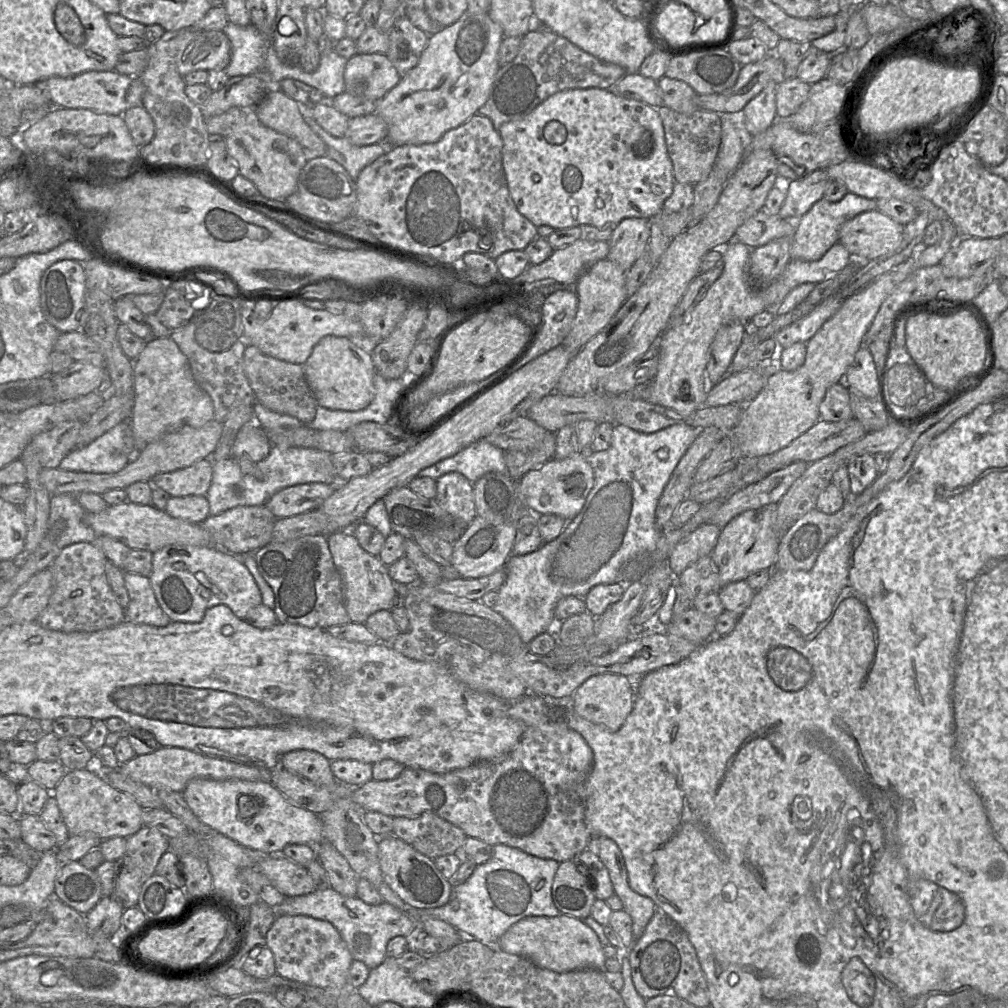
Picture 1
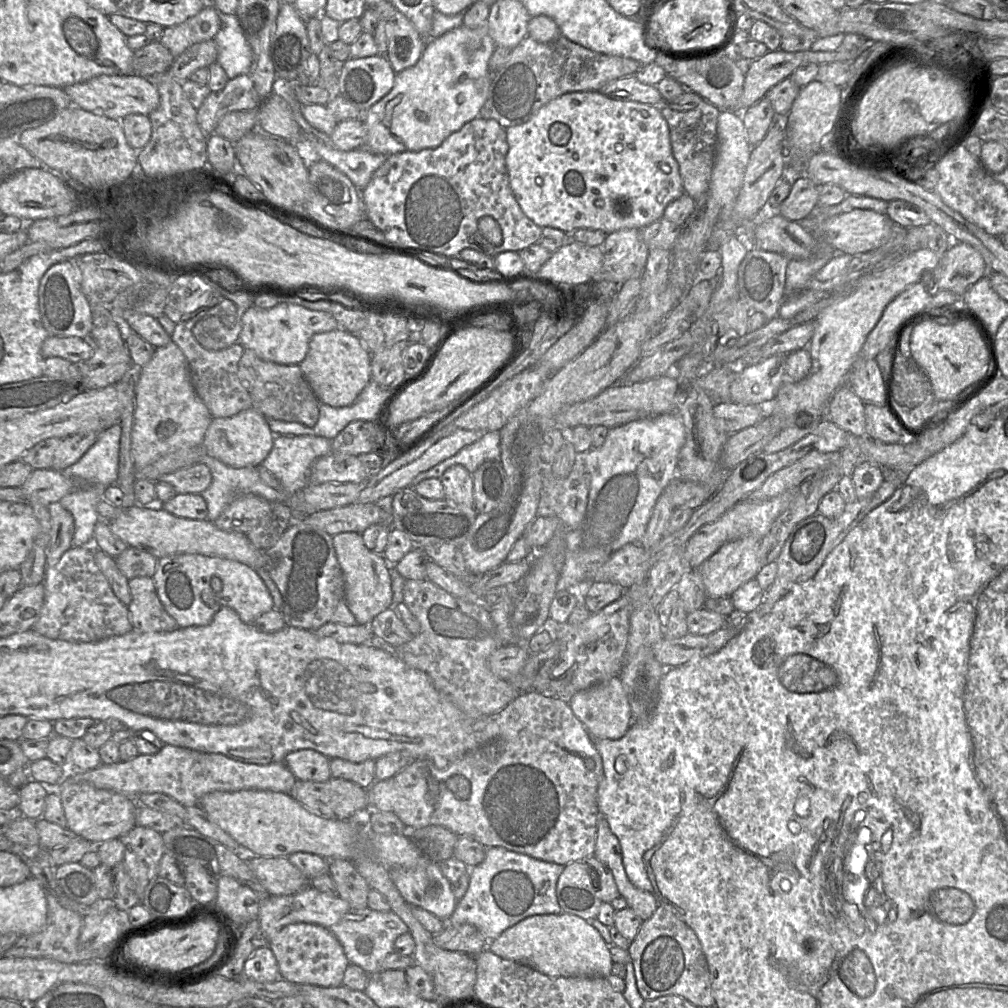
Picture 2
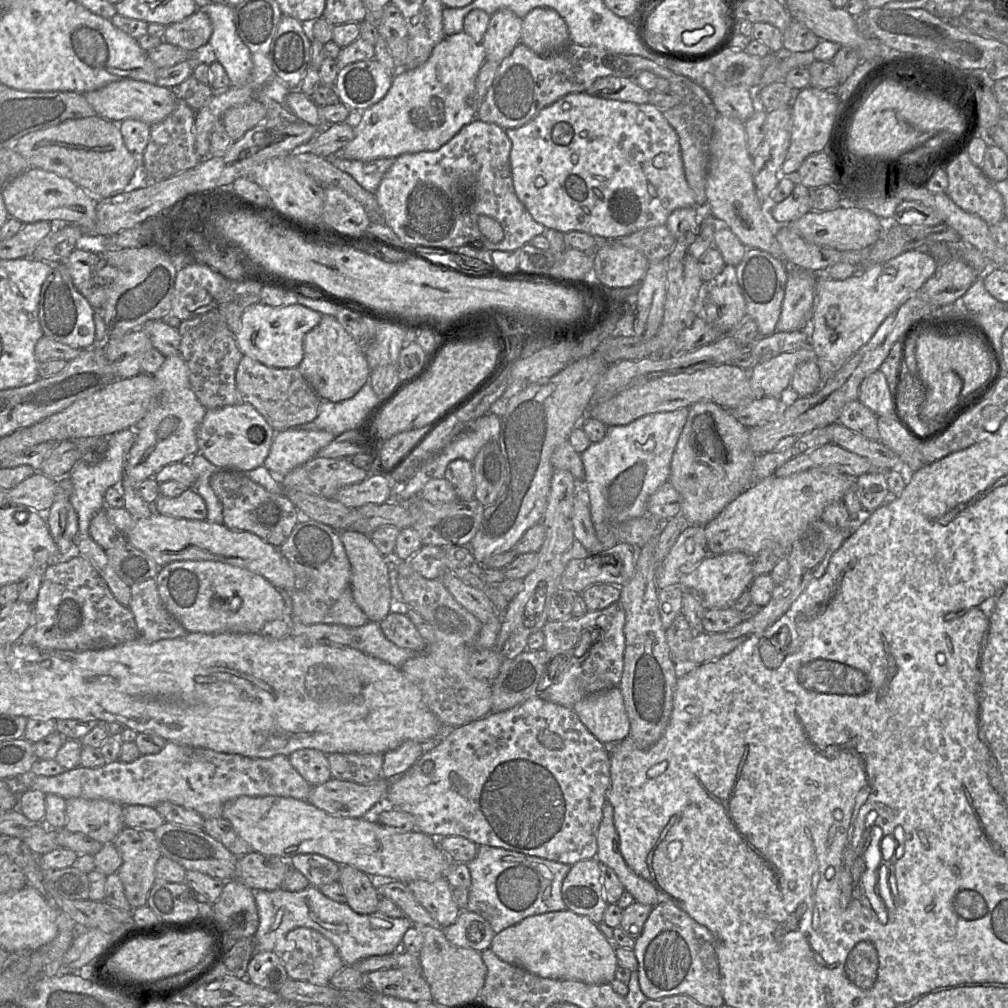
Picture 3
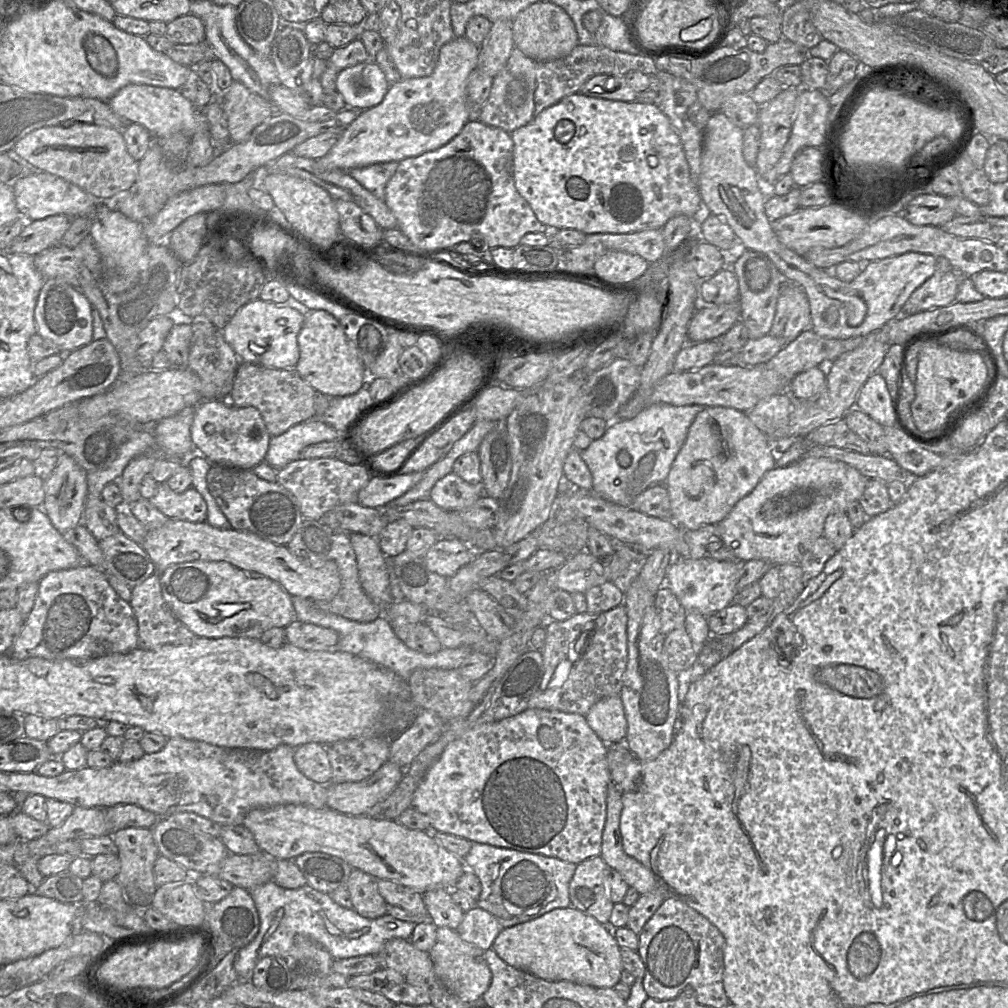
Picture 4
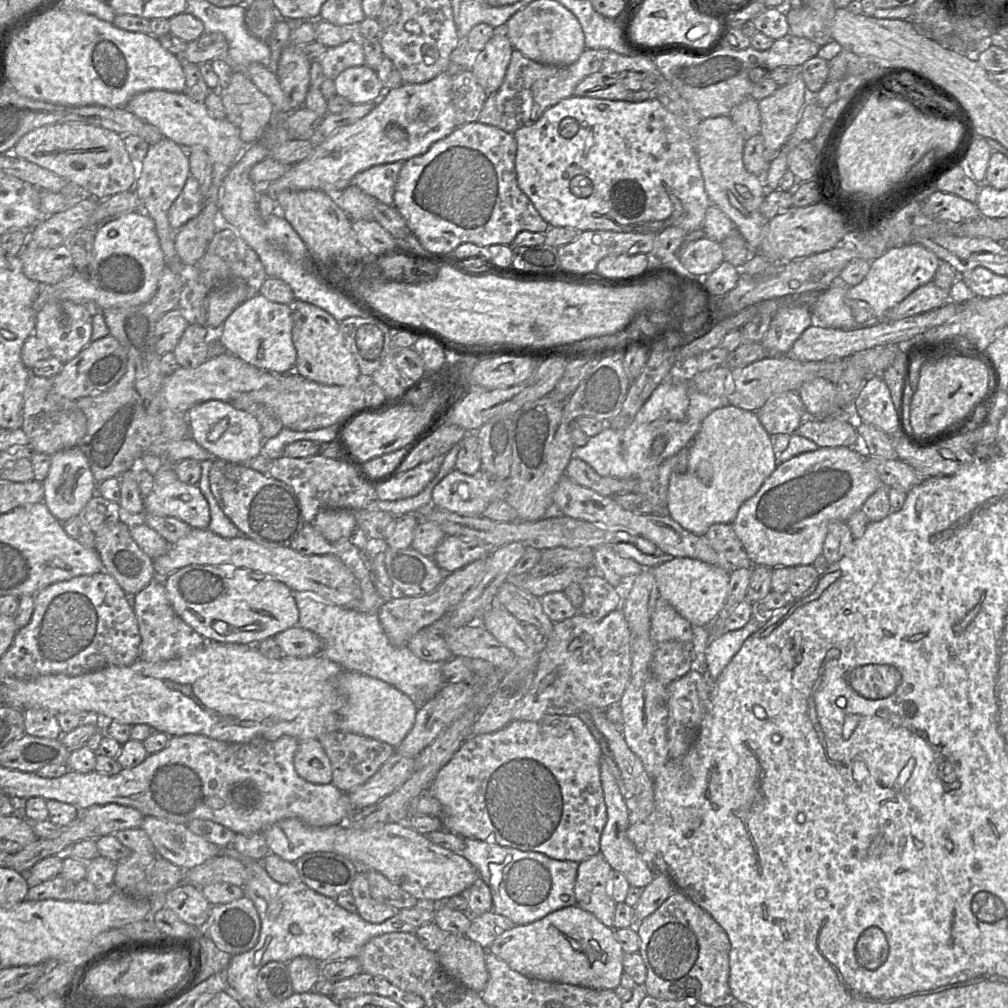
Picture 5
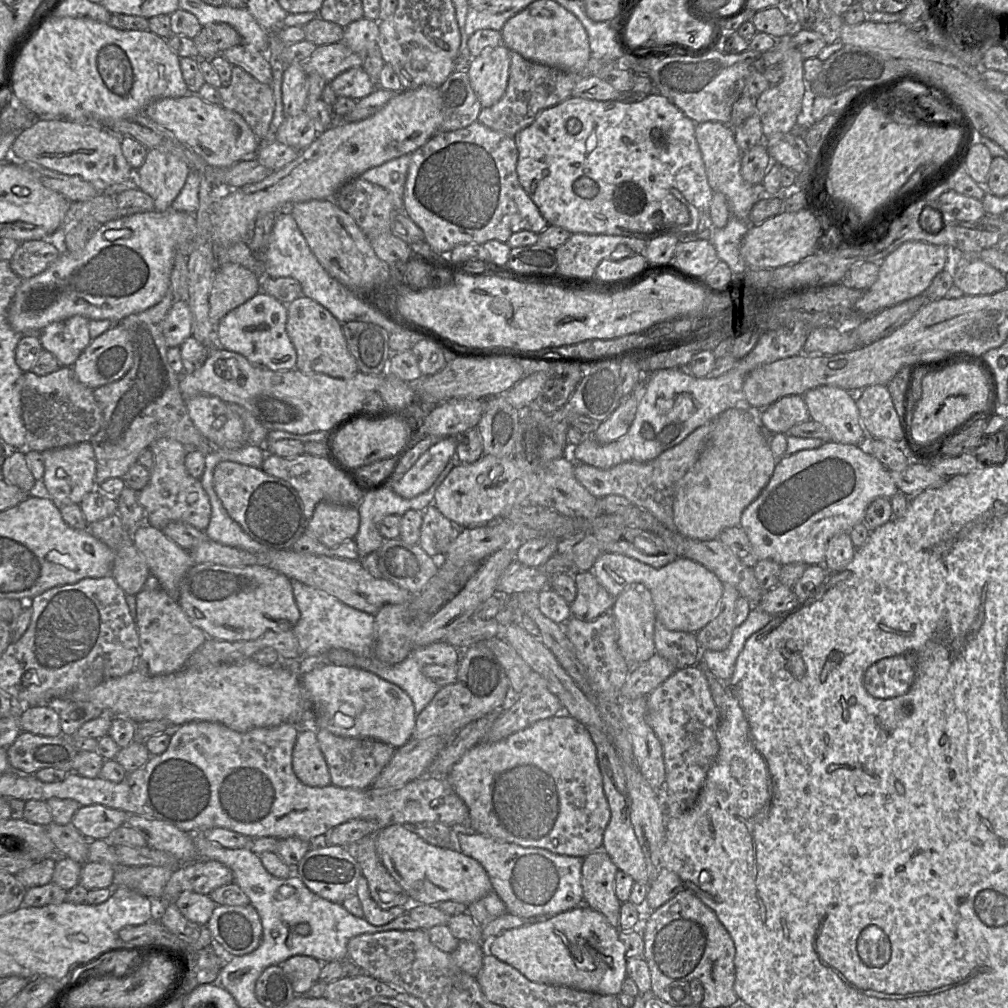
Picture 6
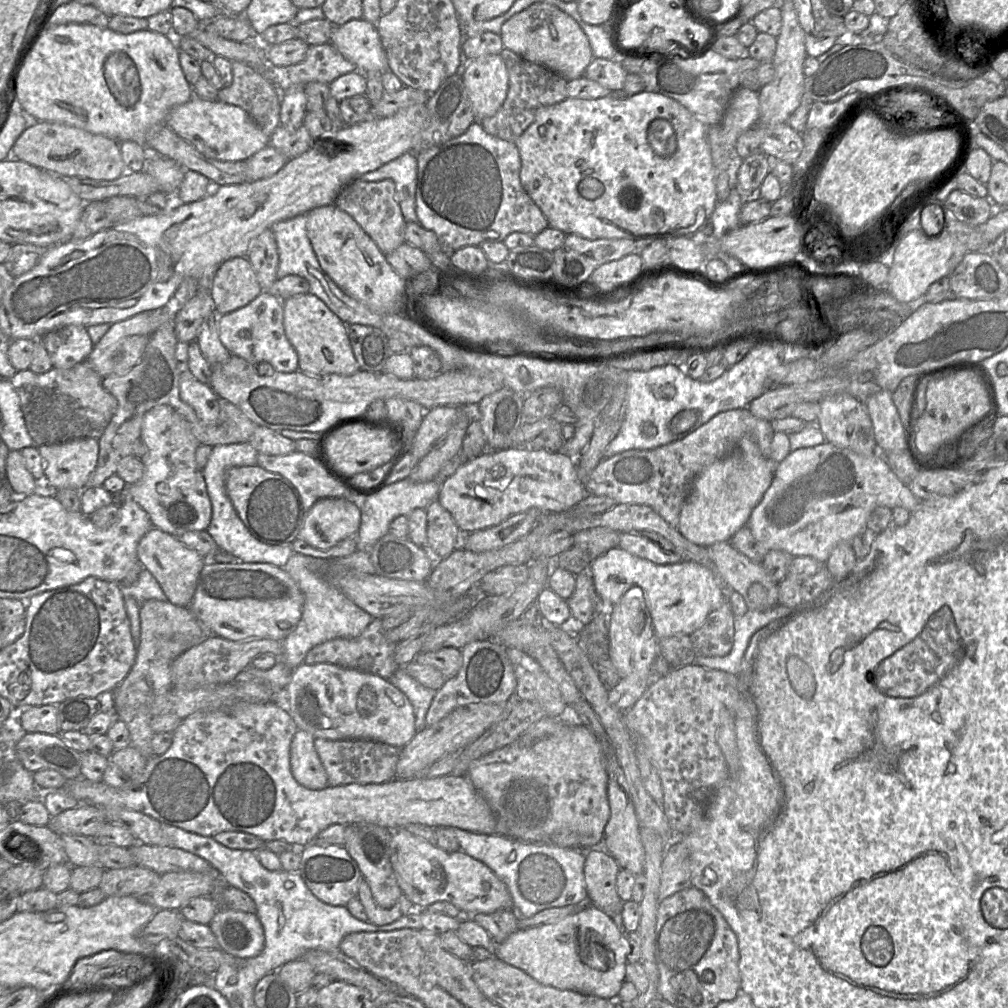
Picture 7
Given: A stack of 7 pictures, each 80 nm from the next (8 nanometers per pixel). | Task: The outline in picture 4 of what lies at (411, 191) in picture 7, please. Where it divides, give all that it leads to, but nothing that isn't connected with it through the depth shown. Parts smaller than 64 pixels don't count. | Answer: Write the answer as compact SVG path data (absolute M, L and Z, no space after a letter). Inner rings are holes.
M399 162L375 163L348 170L348 174L362 187L372 193L379 200L385 198L385 187L394 175Z

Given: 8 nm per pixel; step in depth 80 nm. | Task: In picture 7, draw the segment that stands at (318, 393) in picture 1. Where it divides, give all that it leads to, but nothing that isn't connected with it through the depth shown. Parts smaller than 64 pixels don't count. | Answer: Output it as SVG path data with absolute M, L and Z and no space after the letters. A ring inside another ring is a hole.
M305 293L283 301L285 335L298 355L298 370L312 376L352 375L359 365L347 335L347 325L317 296Z

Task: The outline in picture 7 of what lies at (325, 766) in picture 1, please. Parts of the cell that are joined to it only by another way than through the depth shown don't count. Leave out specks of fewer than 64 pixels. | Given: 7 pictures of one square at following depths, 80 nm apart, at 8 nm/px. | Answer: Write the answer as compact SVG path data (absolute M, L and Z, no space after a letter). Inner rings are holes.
M297 730L290 746L290 767L300 785L311 790L322 790L329 786L328 777L314 740L310 733Z

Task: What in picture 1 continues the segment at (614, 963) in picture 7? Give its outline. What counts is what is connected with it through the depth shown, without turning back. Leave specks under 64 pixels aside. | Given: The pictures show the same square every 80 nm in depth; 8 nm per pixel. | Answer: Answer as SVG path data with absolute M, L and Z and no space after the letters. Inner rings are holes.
M562 913L555 917L528 916L521 919L500 937L495 947L528 958L539 967L555 972L604 970L607 959L594 930L581 919Z

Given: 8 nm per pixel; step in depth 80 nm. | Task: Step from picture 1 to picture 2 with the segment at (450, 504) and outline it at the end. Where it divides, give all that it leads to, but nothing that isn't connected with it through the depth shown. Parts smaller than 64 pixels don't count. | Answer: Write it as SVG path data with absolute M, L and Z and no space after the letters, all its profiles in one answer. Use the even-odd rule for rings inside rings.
M462 465L448 468L440 478L447 500L457 504L474 506L472 474Z

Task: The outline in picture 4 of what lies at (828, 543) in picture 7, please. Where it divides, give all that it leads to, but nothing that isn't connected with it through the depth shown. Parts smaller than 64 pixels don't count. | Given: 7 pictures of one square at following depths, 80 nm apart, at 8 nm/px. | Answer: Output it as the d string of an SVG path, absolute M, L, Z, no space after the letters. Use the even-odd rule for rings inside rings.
M802 457L787 466L775 466L767 471L756 487L740 499L717 524L720 526L725 544L738 562L764 560L771 565L799 564L804 552L823 535L827 516L846 512L852 502L859 501L868 480L868 477L842 461Z

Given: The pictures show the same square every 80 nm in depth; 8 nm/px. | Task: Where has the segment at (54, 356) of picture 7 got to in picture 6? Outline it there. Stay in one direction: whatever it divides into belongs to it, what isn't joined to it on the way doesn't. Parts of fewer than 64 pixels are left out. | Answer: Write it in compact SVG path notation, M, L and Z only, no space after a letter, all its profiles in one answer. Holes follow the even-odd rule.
M76 315L49 324L37 335L43 349L50 352L60 366L72 367L92 341L89 322L87 318Z

